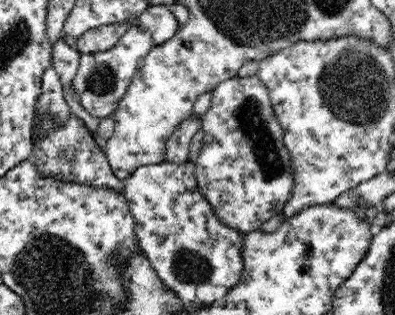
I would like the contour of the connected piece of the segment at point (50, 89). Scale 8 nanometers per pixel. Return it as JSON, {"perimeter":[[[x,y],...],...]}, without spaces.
{"perimeter":[[[53,65],[46,68],[46,71],[43,73],[41,86],[41,95],[38,96],[35,118],[46,114],[47,111],[49,111],[50,115],[56,115],[59,122],[72,117],[70,106],[65,101],[60,76]]]}

